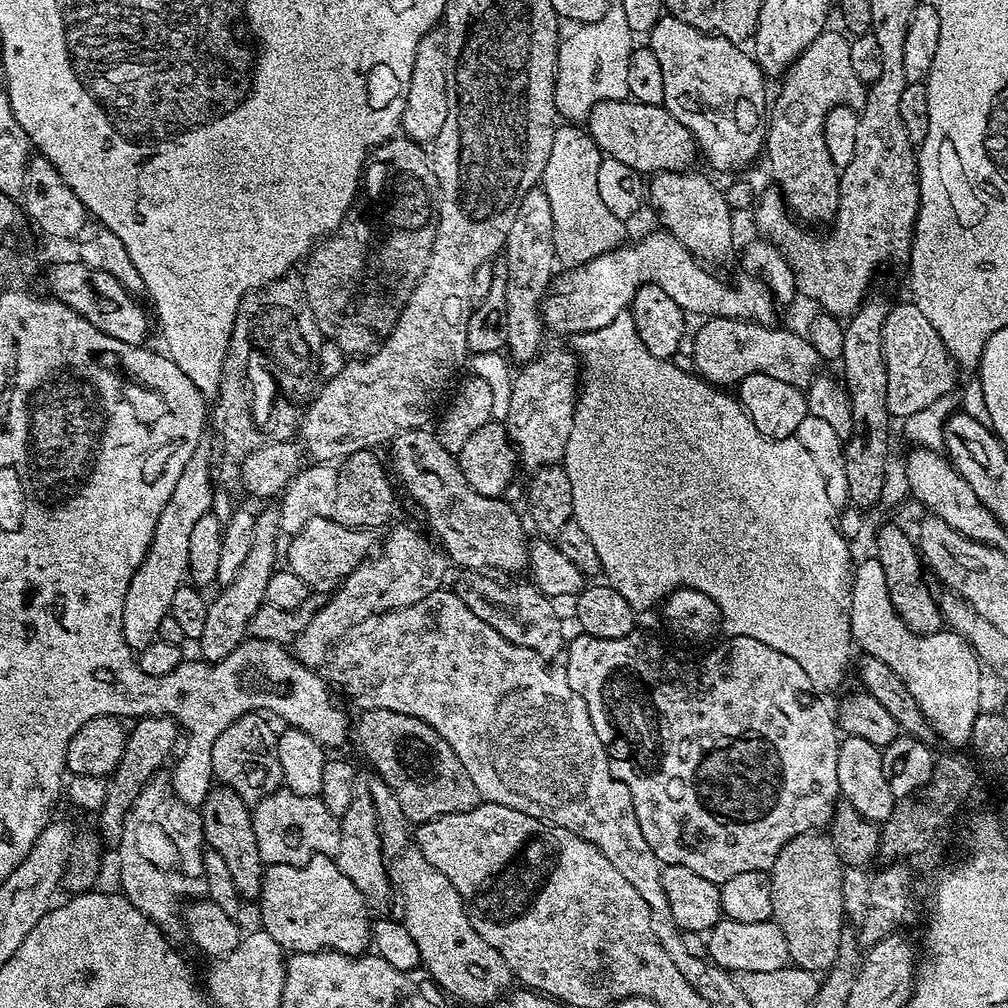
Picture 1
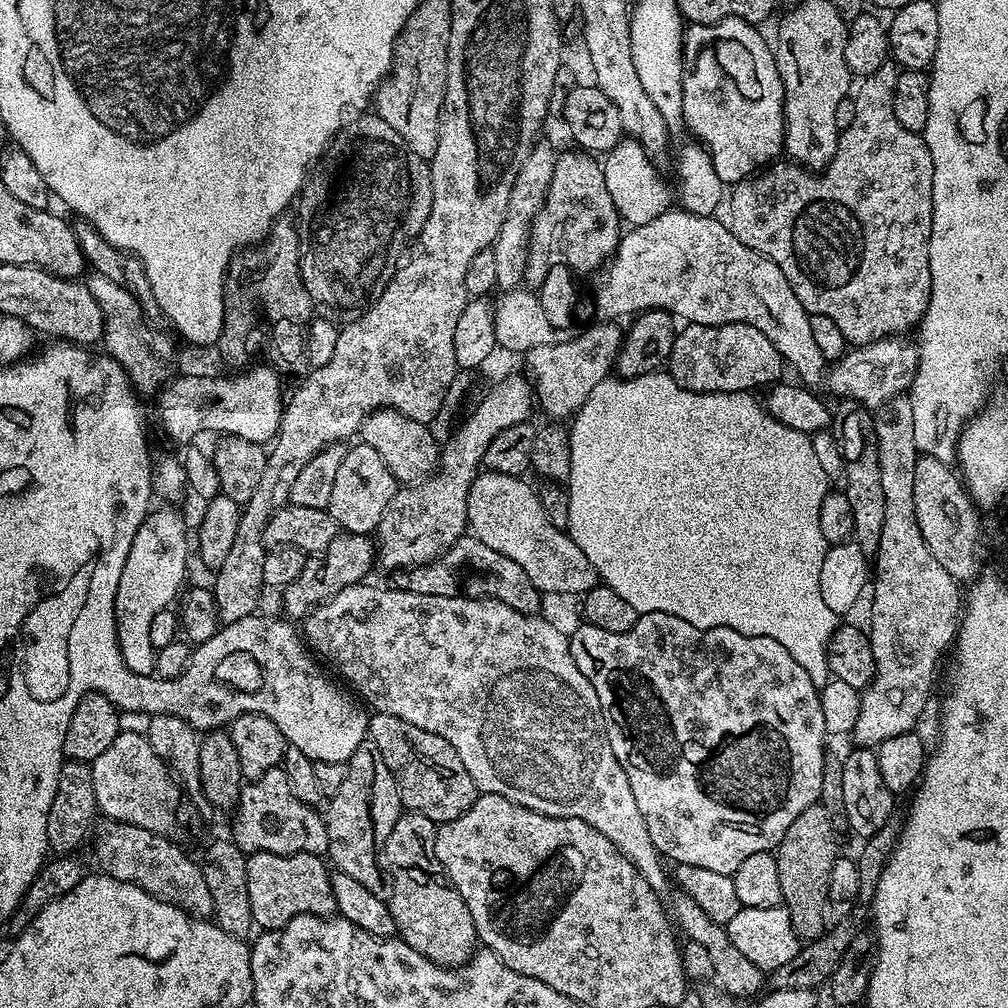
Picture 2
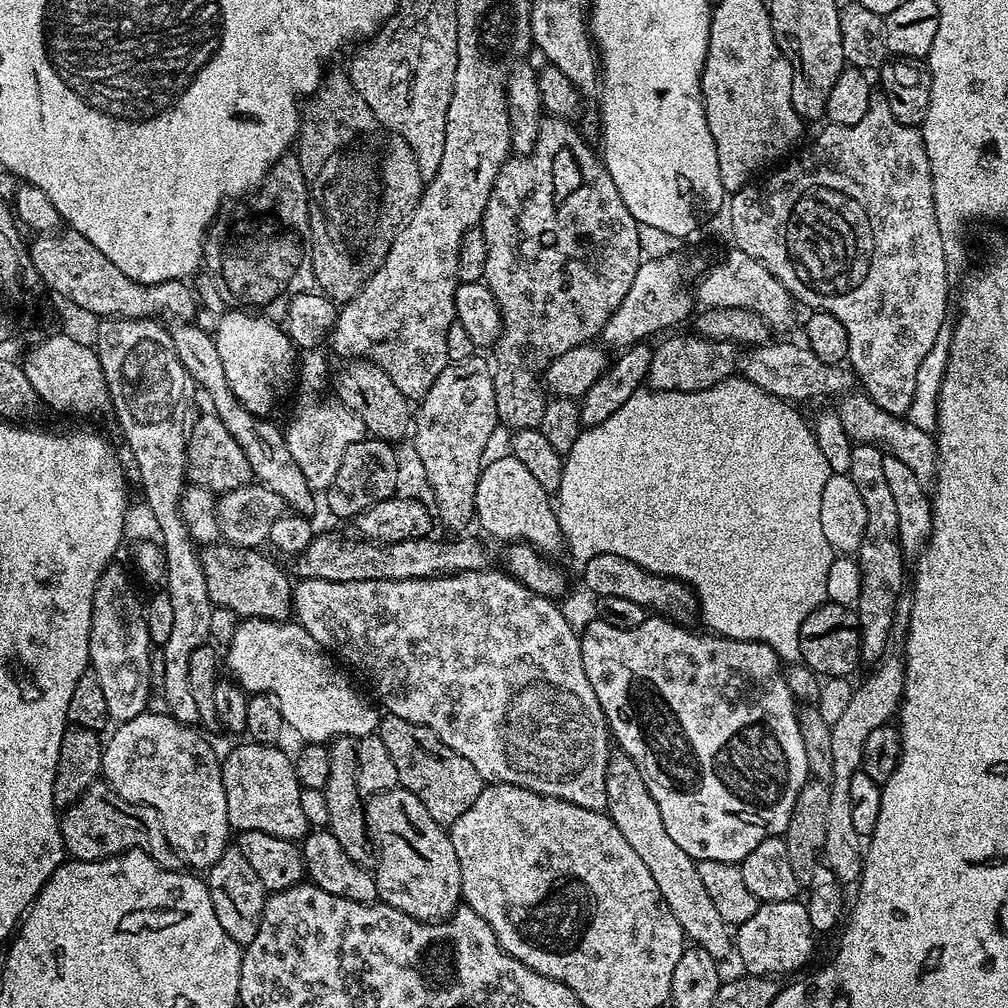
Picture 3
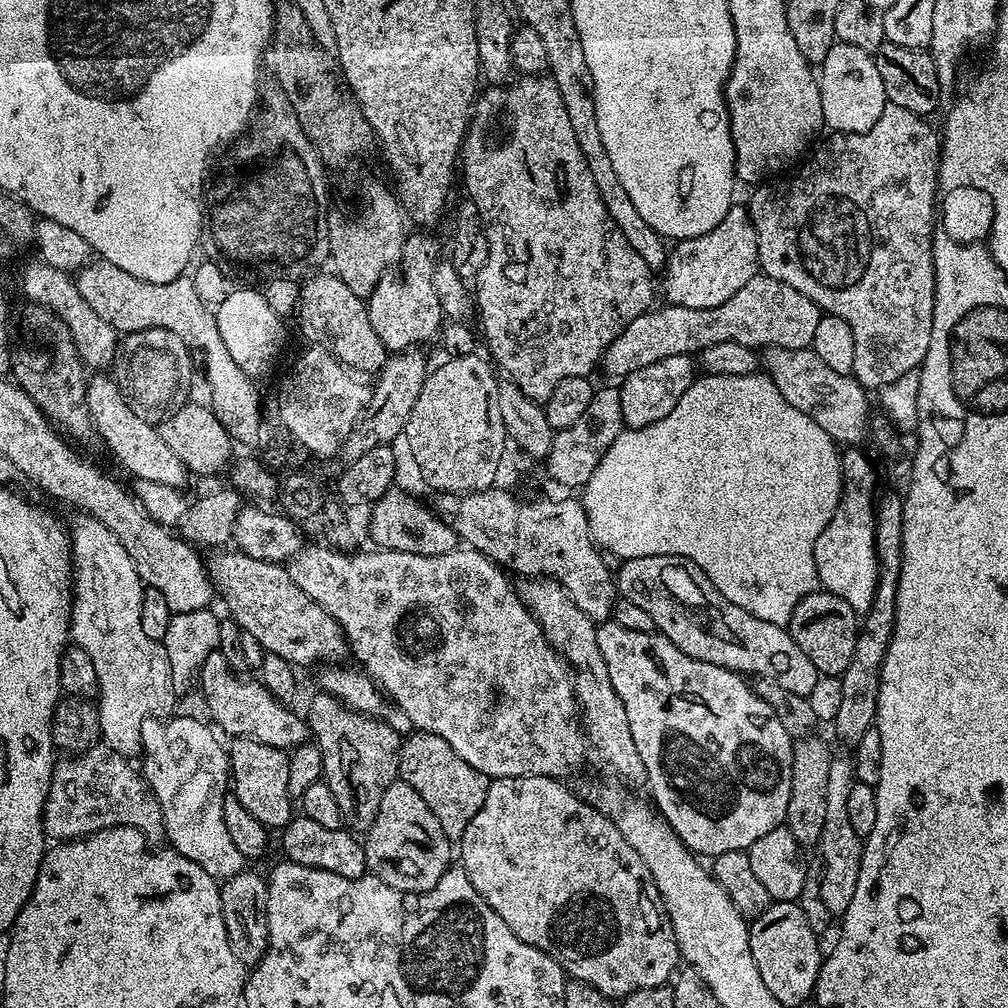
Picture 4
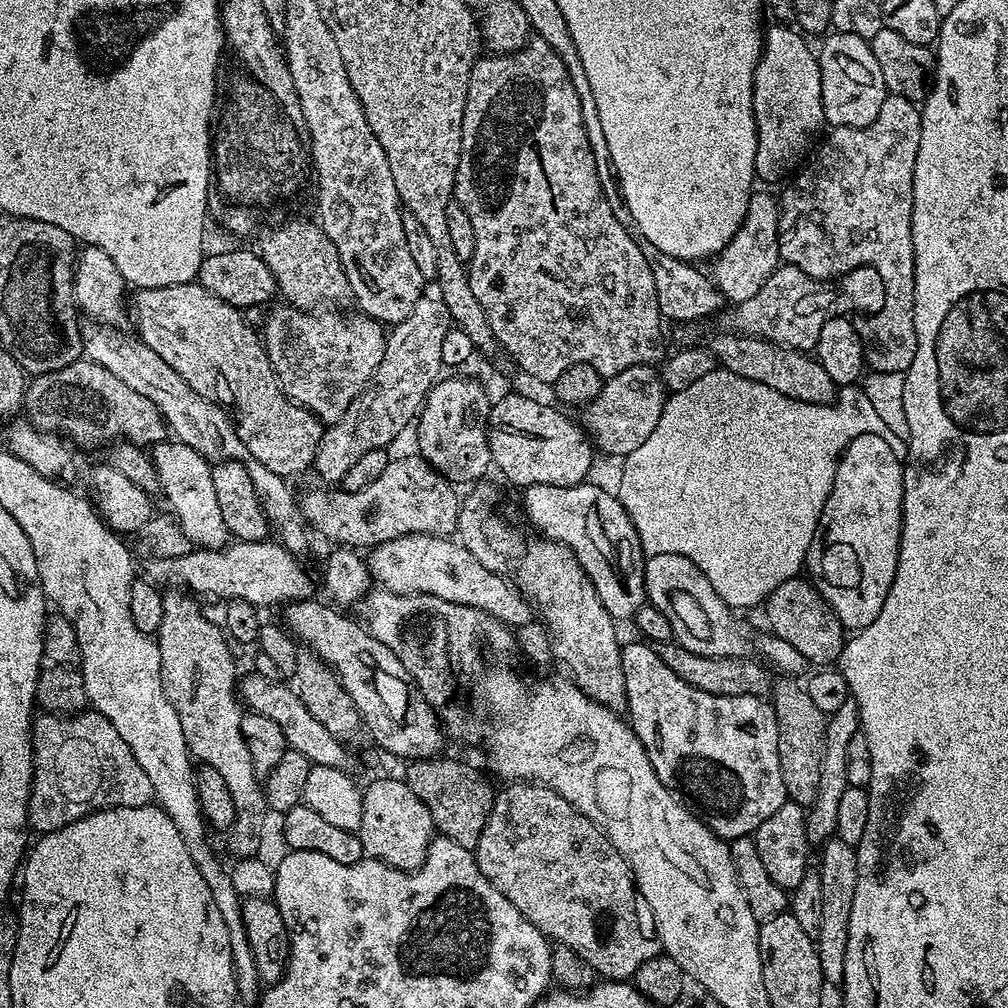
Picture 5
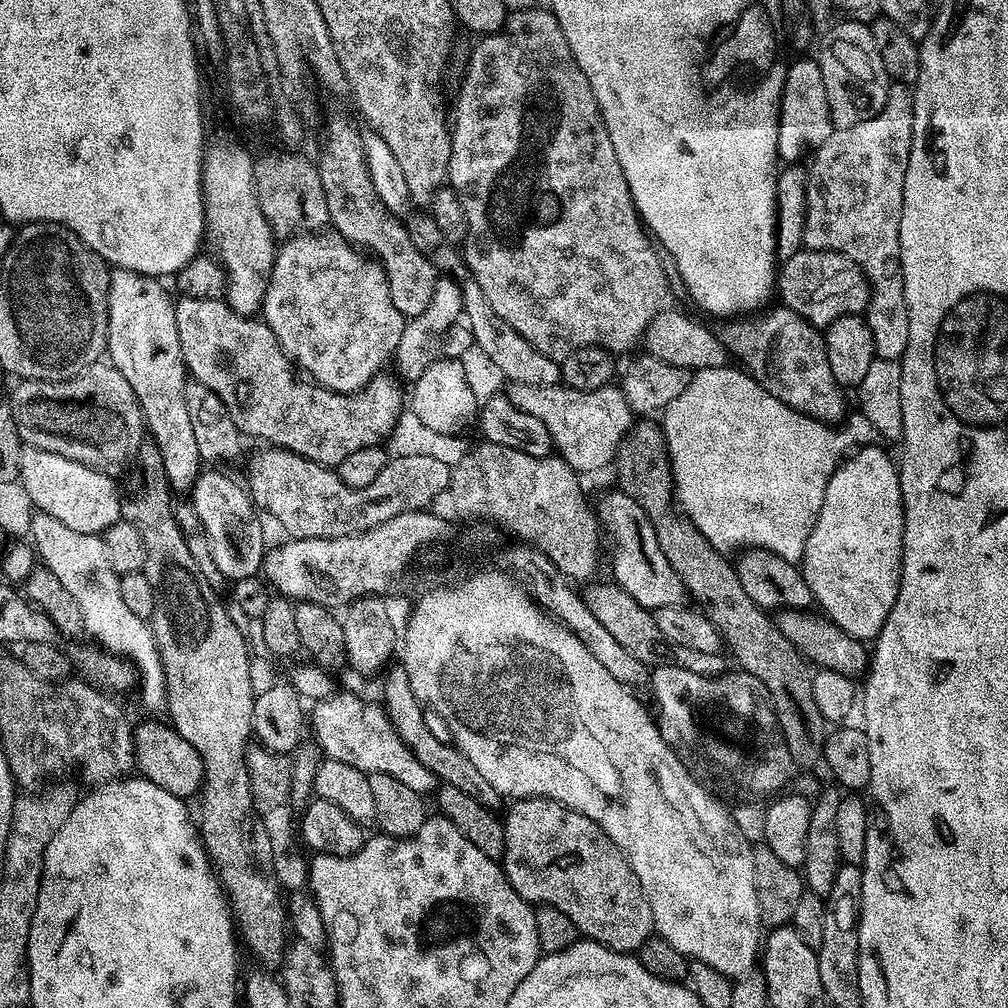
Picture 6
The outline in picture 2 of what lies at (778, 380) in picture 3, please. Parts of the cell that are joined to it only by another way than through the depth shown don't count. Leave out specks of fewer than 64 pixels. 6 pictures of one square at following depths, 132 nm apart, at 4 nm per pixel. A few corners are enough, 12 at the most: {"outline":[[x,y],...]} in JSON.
{"outline":[[903,335],[861,344],[826,388],[862,408],[911,389],[920,349]]}

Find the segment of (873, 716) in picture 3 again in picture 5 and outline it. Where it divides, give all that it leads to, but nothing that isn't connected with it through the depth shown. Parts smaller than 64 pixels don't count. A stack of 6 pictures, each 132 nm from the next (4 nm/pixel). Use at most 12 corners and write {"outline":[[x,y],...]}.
{"outline":[[823,841],[822,926],[816,953],[829,985],[843,985],[858,886],[853,845]]}

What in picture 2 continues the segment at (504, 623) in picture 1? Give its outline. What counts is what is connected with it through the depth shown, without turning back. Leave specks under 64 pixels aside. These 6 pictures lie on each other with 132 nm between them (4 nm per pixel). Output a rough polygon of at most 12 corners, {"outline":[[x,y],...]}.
{"outline":[[472,534],[400,574],[414,594],[501,600],[540,612],[522,567]]}

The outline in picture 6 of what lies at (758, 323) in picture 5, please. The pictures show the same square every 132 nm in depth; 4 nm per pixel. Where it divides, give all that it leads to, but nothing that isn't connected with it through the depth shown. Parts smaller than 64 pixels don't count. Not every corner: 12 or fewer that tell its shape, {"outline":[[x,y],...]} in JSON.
{"outline":[[841,252],[783,261],[783,307],[821,330],[863,313],[864,271]]}

